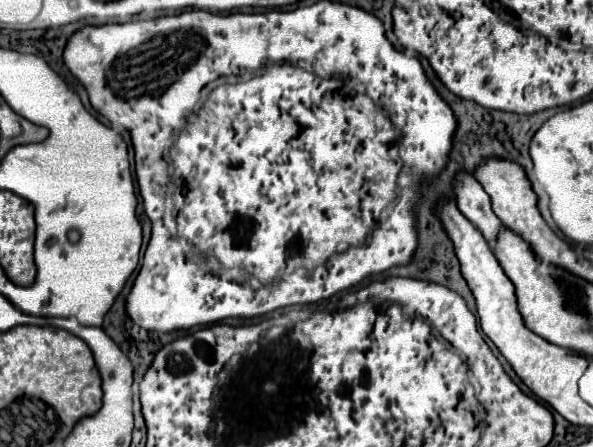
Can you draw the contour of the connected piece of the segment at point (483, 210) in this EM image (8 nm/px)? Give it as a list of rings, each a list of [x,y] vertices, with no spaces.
[[[457,172],[453,178],[453,186],[455,186],[457,208],[485,236],[489,244],[495,242],[495,236],[499,234],[503,224],[495,216],[495,212],[491,212],[491,198],[481,188],[481,184],[471,174]]]

